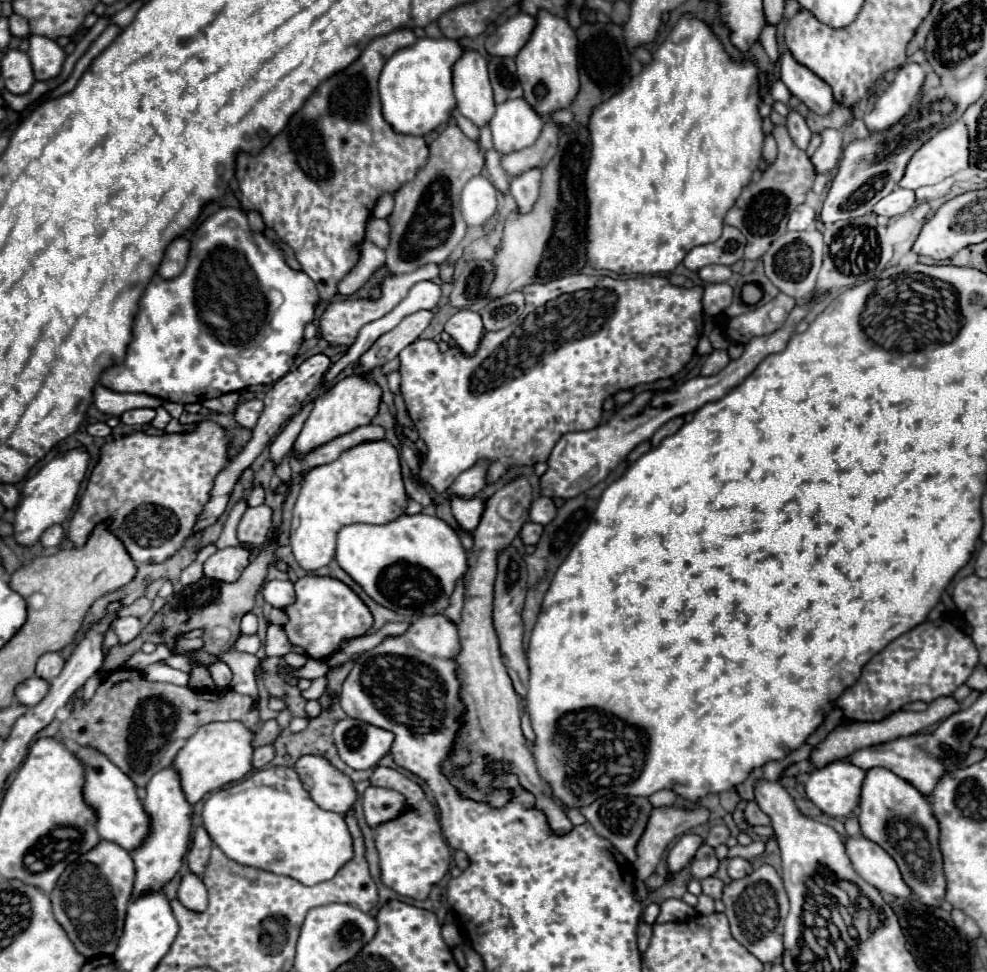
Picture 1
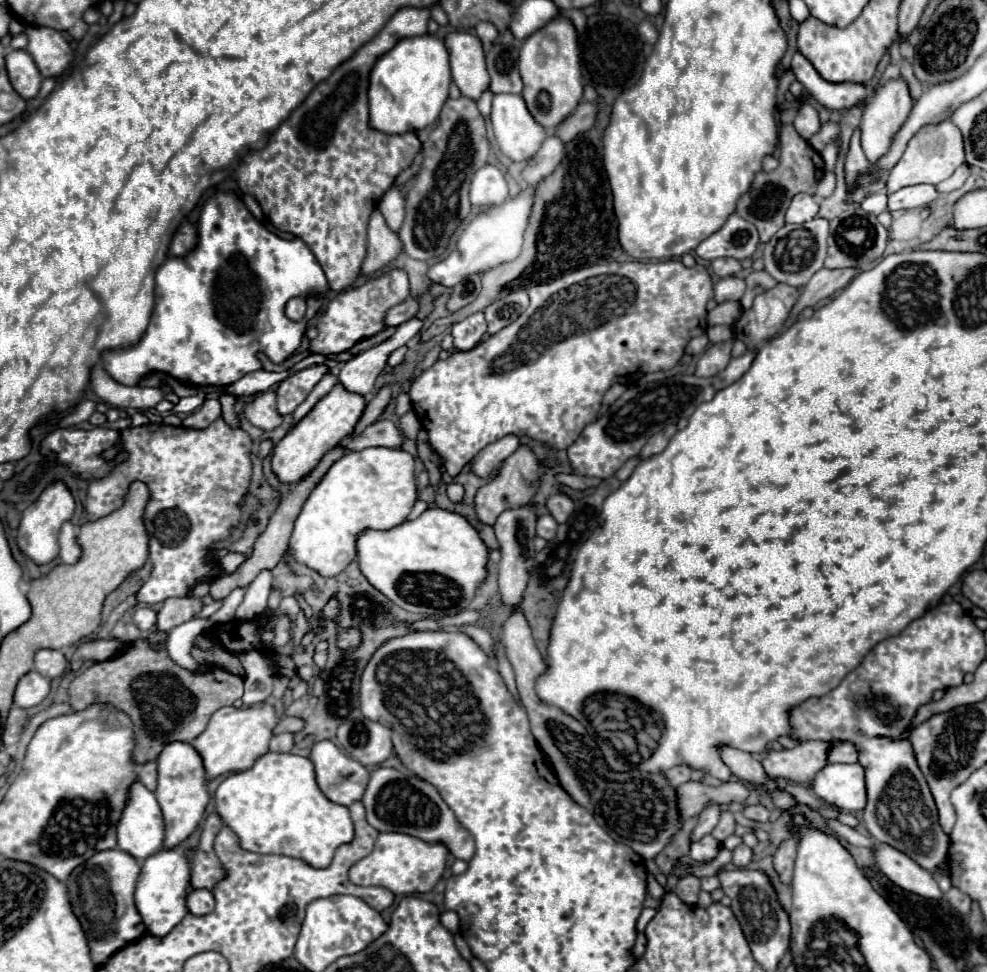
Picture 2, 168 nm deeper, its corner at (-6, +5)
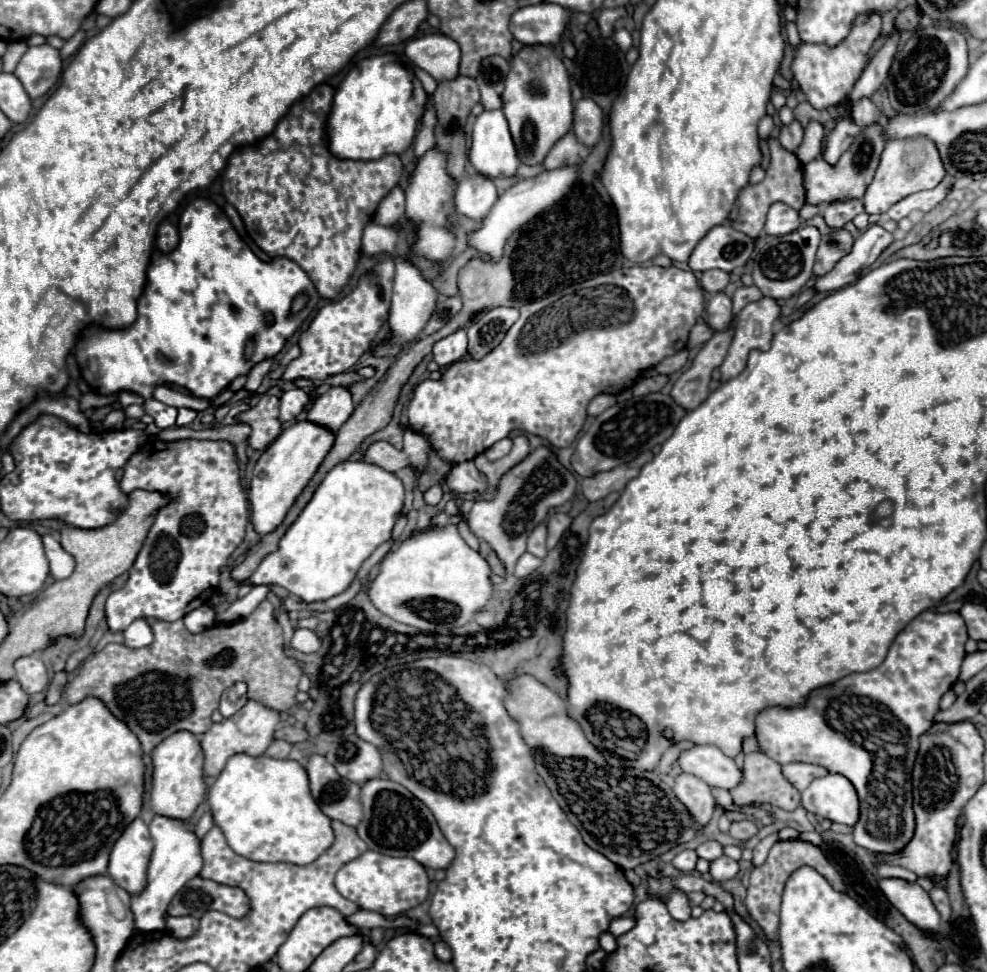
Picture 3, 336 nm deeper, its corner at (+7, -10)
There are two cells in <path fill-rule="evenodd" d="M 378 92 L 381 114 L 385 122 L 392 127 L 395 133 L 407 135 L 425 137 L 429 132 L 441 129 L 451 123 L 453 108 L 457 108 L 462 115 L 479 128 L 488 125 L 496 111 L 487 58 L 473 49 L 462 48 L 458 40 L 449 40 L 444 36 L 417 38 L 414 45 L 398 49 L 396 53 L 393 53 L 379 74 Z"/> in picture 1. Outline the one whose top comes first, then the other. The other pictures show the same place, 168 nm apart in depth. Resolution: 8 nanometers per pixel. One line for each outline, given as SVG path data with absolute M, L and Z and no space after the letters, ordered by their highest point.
M425 36L420 39L417 38L416 43L410 47L398 49L396 53L389 57L379 74L378 92L383 119L395 133L425 137L429 132L439 130L446 124L451 123L451 110L456 108L451 67L461 53L462 47L458 40L449 40L444 36L439 38Z
M462 48L451 72L457 110L479 128L488 125L495 114L496 103L487 58L473 49Z

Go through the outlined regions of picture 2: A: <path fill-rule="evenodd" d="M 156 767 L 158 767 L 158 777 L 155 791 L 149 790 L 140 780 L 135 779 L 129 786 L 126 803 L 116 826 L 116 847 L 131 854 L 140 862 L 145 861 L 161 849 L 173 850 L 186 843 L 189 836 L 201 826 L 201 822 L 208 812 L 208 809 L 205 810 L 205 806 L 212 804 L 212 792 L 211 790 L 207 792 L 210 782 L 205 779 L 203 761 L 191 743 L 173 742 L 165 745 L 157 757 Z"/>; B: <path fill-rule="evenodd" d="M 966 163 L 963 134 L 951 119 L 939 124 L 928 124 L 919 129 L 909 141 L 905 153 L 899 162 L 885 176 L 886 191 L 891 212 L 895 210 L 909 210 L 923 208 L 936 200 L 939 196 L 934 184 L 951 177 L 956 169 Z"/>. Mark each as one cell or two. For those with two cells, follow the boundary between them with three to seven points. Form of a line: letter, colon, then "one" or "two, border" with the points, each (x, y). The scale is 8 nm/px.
A: two, border (154, 791), (153, 793), (163, 818), (162, 848)
B: two, border (932, 185), (930, 183), (916, 183), (887, 193)

